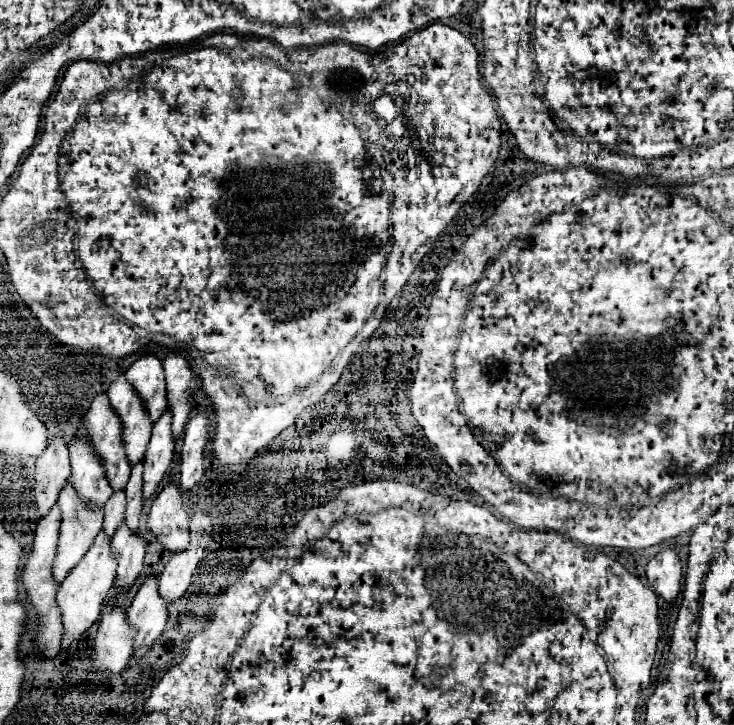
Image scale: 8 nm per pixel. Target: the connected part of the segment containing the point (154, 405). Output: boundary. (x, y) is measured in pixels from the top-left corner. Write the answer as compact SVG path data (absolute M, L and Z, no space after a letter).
M142 356L126 370L124 376L140 396L150 420L156 422L168 406L162 362L156 356Z

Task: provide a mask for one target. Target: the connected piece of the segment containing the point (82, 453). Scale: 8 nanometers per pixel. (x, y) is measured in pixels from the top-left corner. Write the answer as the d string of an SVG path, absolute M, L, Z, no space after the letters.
M80 438L72 440L68 448L72 460L72 474L68 480L72 488L76 490L80 500L96 508L102 508L106 500L112 496L112 488L104 478L104 468L100 464L100 458L92 450L92 446Z

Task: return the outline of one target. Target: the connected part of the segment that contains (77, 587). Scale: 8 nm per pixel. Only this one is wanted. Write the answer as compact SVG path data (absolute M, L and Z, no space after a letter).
M100 532L96 536L96 542L92 544L92 548L86 552L86 556L80 560L80 564L70 572L70 576L62 582L62 586L58 588L56 594L56 602L62 614L62 648L68 650L72 640L80 638L94 622L98 622L100 612L102 612L102 604L112 588L114 582L114 574L116 574L116 554L110 552L110 540L106 538L104 532Z

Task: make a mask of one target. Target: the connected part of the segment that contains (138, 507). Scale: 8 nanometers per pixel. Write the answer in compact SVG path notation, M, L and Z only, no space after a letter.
M136 464L132 468L128 486L126 486L126 526L130 528L130 532L138 530L138 520L140 520L140 512L142 512L142 464Z

